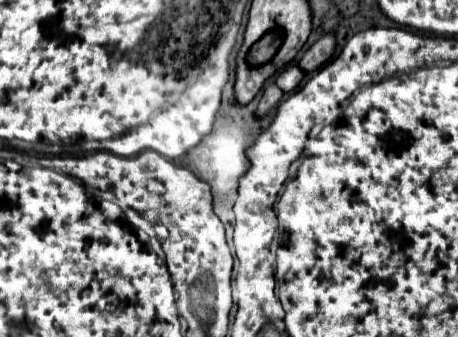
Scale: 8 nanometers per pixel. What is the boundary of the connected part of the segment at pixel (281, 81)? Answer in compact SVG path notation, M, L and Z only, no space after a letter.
M289 65L287 69L283 69L281 73L279 73L279 77L277 77L277 85L285 91L285 93L289 93L289 91L293 91L301 81L303 81L303 77L305 77L305 73L297 67L297 65Z

